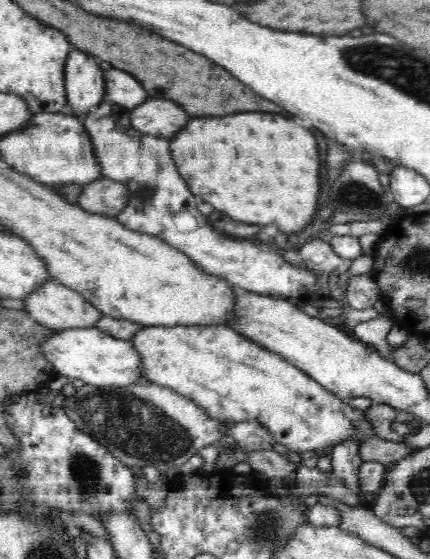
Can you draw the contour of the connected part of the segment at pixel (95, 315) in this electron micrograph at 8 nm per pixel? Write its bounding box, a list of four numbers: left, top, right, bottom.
[23,279,104,331]

